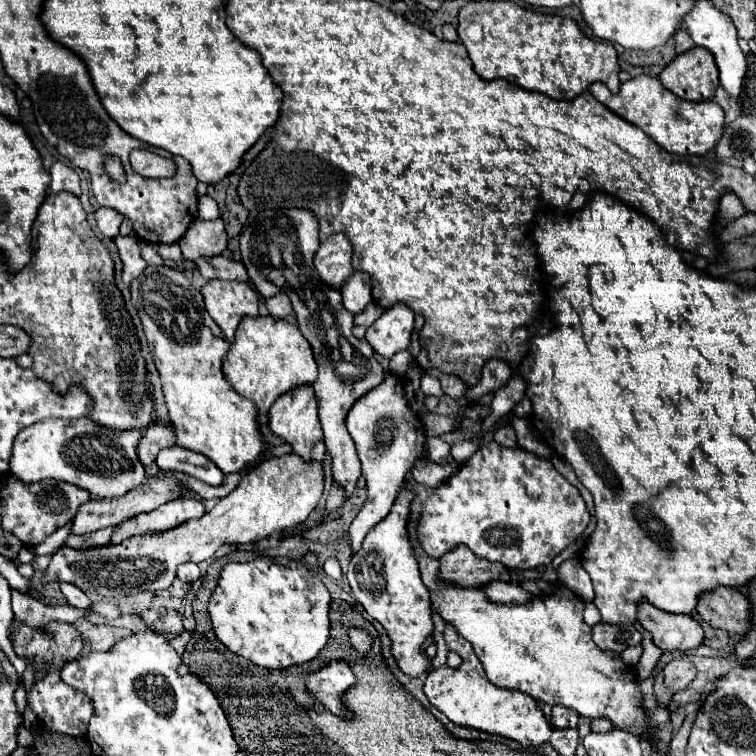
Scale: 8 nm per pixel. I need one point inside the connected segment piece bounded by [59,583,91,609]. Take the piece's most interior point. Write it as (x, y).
(74, 595)

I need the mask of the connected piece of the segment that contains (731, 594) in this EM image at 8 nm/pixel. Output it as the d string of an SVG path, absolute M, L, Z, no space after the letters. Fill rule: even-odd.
M715 587L707 593L701 593L697 599L697 613L711 627L739 633L747 631L749 603L739 589L733 587Z

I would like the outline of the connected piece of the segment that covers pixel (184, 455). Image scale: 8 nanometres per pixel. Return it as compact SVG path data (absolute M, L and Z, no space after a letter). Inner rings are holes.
M167 447L167 449L159 451L157 465L159 465L159 469L173 469L173 471L187 473L191 477L201 479L207 485L221 485L221 481L225 477L219 471L219 467L215 467L215 463L211 463L211 459L207 459L201 453L183 449L183 447Z

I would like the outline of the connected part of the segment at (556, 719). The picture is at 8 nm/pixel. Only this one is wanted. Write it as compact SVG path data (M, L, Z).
M555 705L555 707L553 707L551 723L553 723L557 729L577 727L577 723L579 723L579 713L577 713L577 711L571 711L571 709L567 709L567 707Z

